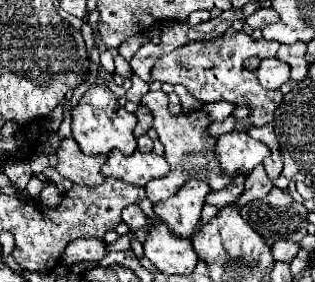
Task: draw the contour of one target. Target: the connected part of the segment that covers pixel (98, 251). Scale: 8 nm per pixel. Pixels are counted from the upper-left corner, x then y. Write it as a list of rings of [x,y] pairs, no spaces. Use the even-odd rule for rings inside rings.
[[[80,238],[72,240],[64,250],[64,262],[68,266],[82,262],[82,260],[96,260],[100,262],[106,256],[106,244],[98,238]]]

